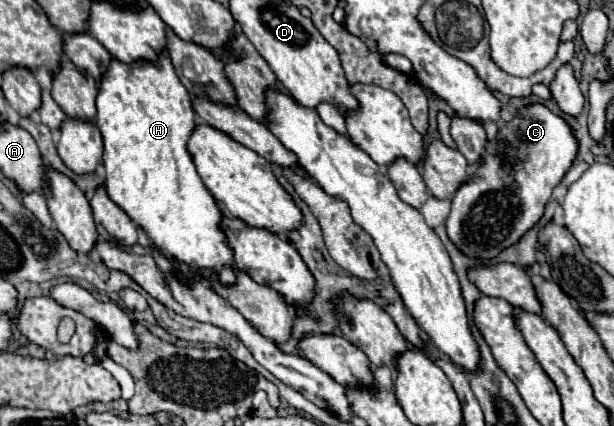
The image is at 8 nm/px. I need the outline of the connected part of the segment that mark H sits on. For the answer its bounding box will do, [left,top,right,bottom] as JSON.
[96,53,236,285]

